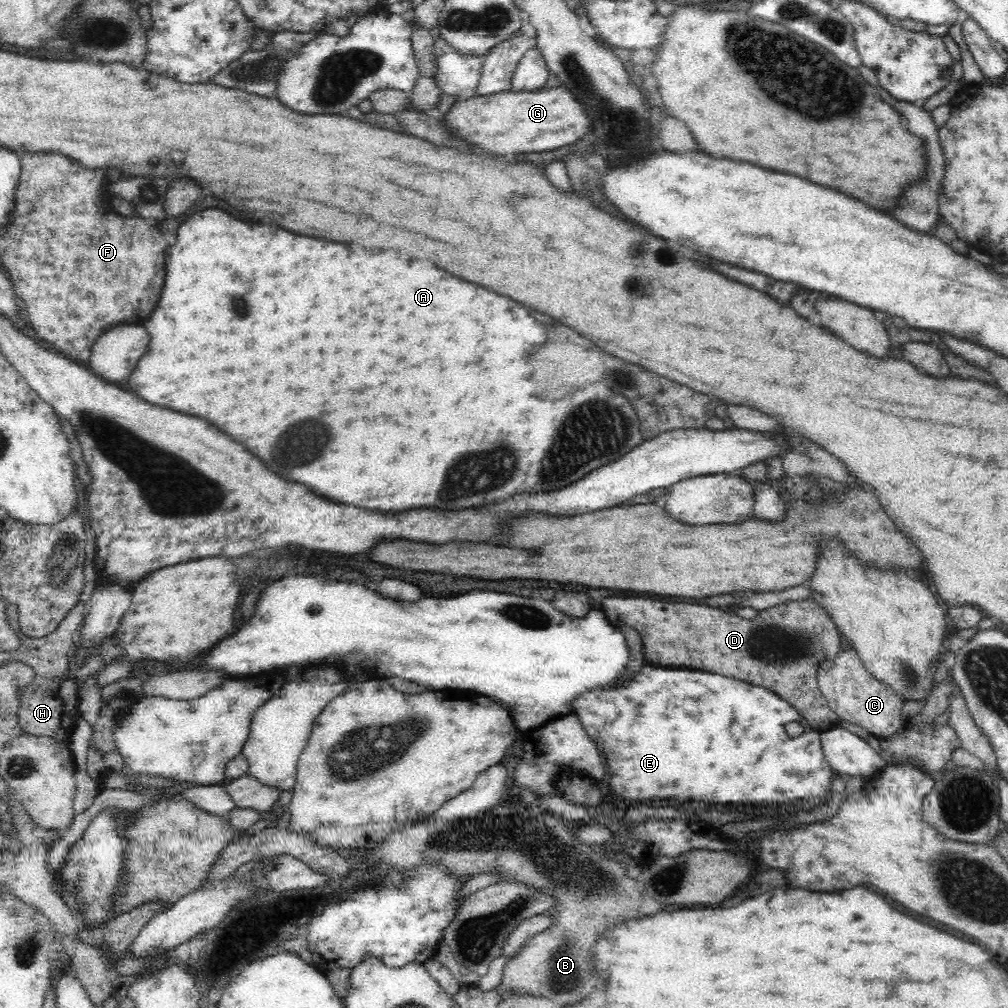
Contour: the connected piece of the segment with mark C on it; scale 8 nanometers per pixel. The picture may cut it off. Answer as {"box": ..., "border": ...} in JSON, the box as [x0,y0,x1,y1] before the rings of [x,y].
{"box":[817,641,908,739],"border":[[[844,641],[840,652],[834,658],[822,660],[818,664],[817,686],[826,698],[829,707],[839,716],[839,720],[858,724],[877,739],[887,739],[896,736],[908,722],[903,715],[904,703],[890,688],[890,685],[880,683],[863,666],[859,654],[847,641]]]}

